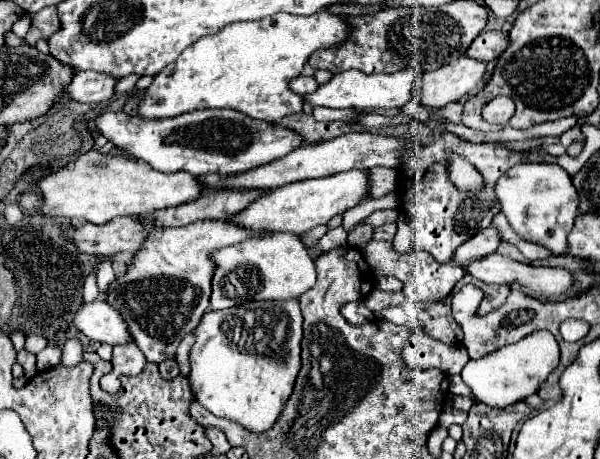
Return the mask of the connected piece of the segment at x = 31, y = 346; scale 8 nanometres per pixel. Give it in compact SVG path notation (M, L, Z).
M28 336L24 348L26 348L28 352L32 352L32 354L38 354L42 348L46 348L46 344L48 344L48 341L44 340L42 336Z

